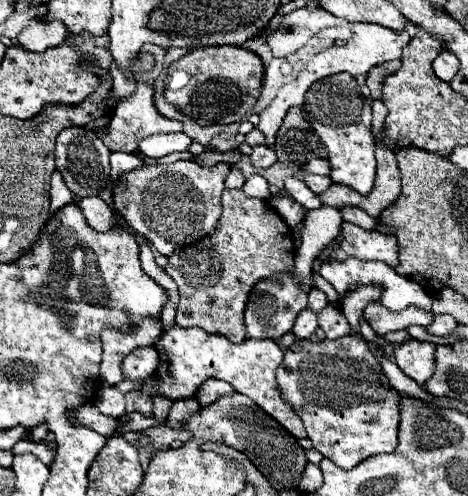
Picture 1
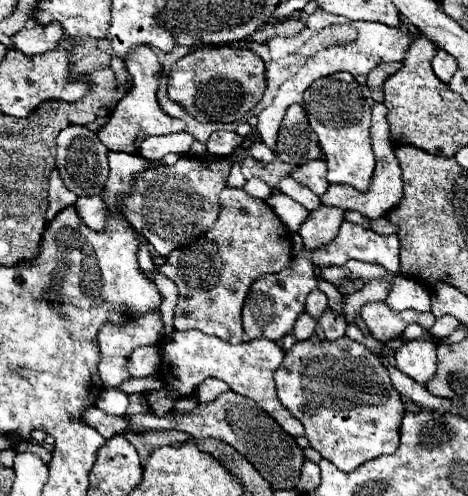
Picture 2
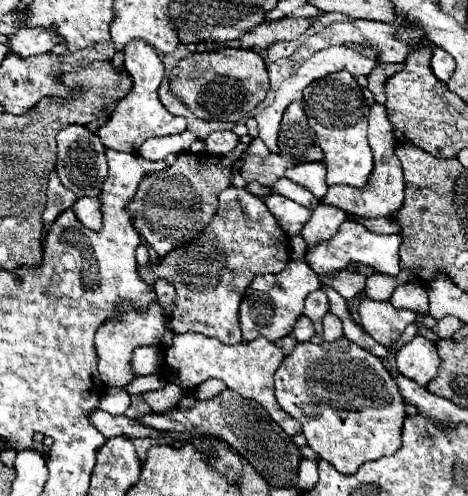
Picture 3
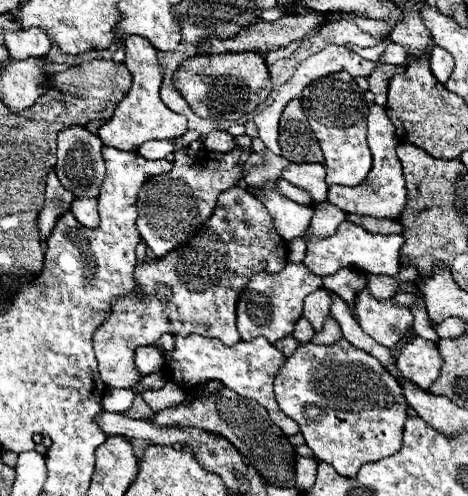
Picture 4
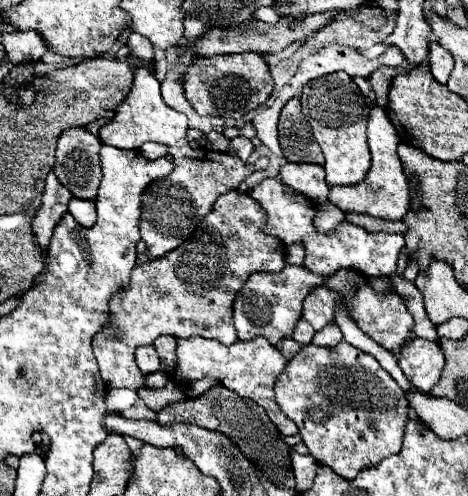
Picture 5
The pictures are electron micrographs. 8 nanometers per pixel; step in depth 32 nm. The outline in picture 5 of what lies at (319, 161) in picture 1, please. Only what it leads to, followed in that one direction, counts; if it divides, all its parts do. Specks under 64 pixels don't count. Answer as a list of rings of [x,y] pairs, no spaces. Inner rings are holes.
[[[288,162],[280,170],[280,180],[298,192],[304,192],[316,204],[322,204],[328,200],[328,184],[324,182],[324,166]]]

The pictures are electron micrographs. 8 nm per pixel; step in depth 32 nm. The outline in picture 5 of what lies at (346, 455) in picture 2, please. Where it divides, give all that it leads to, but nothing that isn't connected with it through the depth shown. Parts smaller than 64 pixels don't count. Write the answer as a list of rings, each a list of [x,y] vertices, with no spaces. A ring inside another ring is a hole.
[[[340,340],[334,348],[304,344],[300,352],[286,362],[276,380],[274,392],[280,410],[300,428],[300,436],[310,454],[318,460],[318,464],[330,466],[342,478],[352,480],[362,468],[374,466],[382,458],[398,454],[402,448],[404,426],[408,420],[408,400],[404,390],[374,356],[350,346],[346,340]]]

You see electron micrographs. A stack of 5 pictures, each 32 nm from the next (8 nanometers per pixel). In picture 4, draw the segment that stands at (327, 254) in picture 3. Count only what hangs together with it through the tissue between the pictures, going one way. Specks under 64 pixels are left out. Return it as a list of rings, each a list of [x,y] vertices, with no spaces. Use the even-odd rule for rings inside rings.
[[[342,222],[336,230],[334,236],[330,238],[316,238],[308,240],[308,250],[304,264],[318,276],[328,276],[338,272],[340,268],[358,268],[368,274],[382,274],[395,276],[400,271],[400,246],[402,246],[402,236],[392,234],[372,234],[366,228],[354,224],[354,222]]]

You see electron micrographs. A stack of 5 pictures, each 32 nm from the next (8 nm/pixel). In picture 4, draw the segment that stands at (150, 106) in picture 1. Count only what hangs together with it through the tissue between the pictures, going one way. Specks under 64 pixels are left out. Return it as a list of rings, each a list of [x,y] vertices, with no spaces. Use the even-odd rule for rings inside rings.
[[[140,36],[128,38],[124,64],[126,64],[128,72],[132,74],[134,84],[132,84],[130,92],[116,106],[112,118],[98,130],[98,136],[104,142],[104,146],[112,146],[116,150],[136,151],[148,140],[174,140],[174,136],[182,136],[186,132],[186,116],[168,110],[164,106],[164,102],[160,100],[158,90],[160,90],[160,84],[162,84],[162,66],[158,62],[158,56],[156,56],[156,50],[152,48],[152,44],[148,44],[148,40],[144,40]],[[124,124],[134,124],[134,126],[124,128]],[[124,130],[128,130],[128,134],[130,134],[128,144],[122,142]]]

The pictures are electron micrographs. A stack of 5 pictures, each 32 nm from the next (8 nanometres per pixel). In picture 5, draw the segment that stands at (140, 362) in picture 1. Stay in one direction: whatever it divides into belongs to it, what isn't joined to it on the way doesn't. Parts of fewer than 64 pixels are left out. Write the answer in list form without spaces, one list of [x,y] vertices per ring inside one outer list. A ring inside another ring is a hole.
[[[140,346],[136,348],[136,364],[142,374],[152,374],[160,370],[160,356],[154,346]]]

